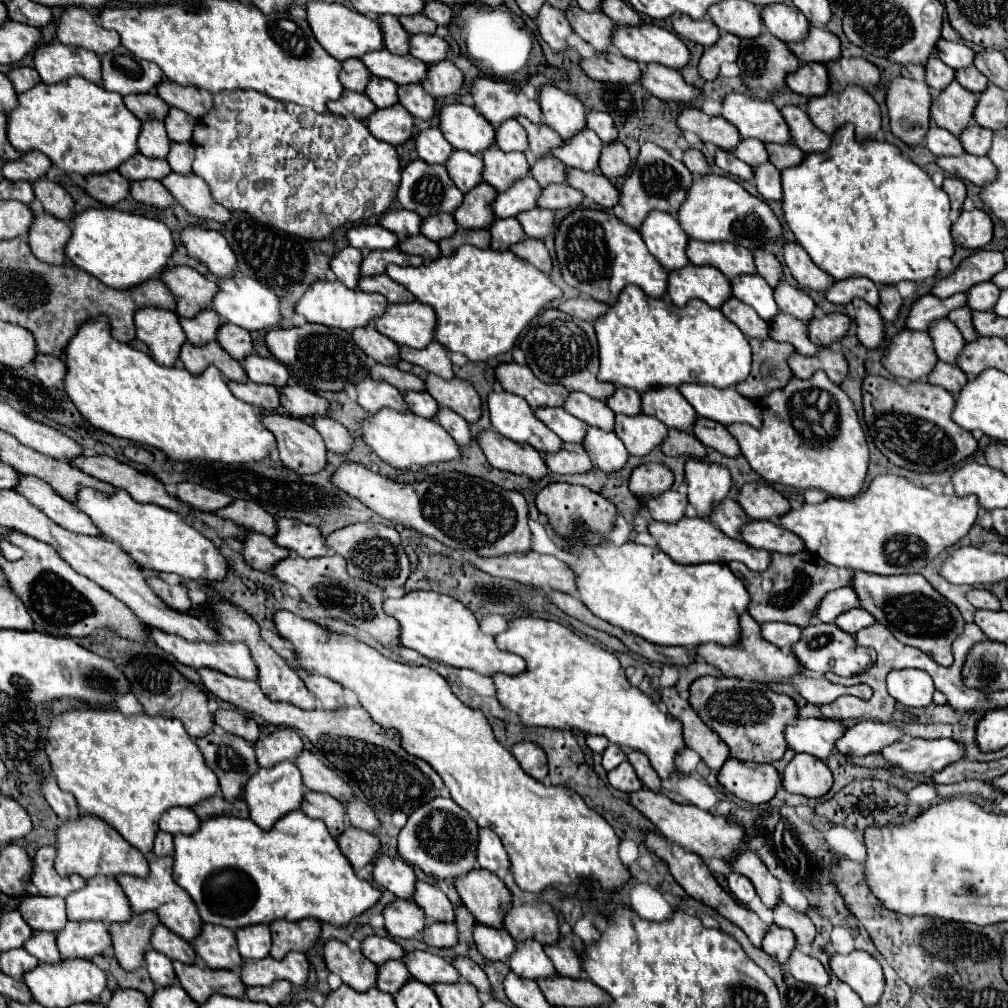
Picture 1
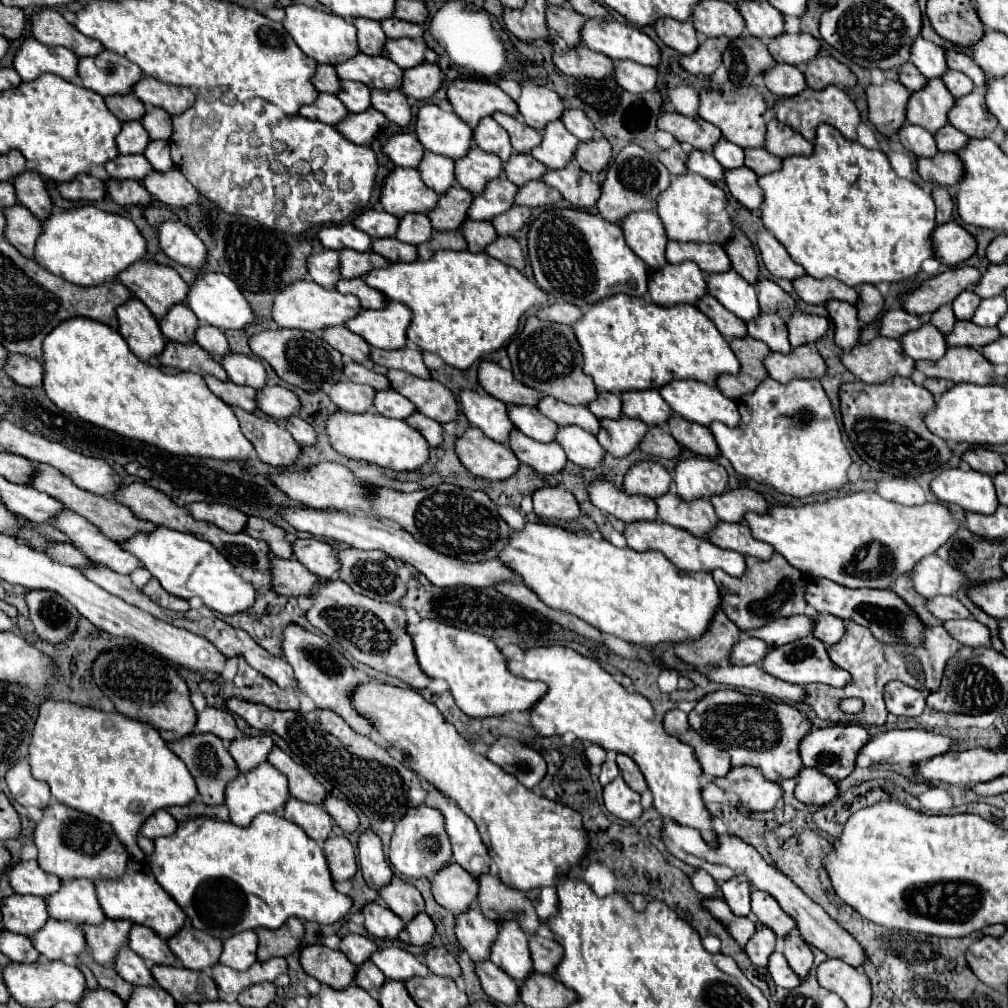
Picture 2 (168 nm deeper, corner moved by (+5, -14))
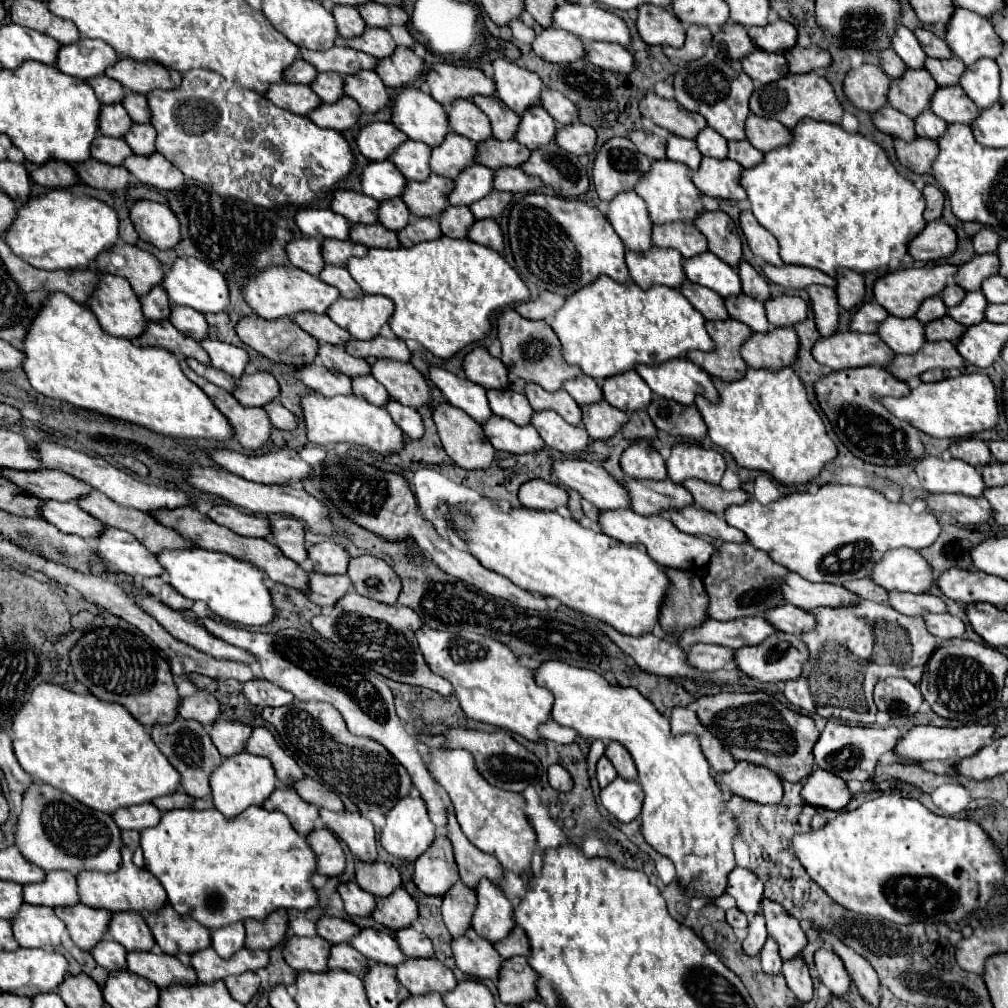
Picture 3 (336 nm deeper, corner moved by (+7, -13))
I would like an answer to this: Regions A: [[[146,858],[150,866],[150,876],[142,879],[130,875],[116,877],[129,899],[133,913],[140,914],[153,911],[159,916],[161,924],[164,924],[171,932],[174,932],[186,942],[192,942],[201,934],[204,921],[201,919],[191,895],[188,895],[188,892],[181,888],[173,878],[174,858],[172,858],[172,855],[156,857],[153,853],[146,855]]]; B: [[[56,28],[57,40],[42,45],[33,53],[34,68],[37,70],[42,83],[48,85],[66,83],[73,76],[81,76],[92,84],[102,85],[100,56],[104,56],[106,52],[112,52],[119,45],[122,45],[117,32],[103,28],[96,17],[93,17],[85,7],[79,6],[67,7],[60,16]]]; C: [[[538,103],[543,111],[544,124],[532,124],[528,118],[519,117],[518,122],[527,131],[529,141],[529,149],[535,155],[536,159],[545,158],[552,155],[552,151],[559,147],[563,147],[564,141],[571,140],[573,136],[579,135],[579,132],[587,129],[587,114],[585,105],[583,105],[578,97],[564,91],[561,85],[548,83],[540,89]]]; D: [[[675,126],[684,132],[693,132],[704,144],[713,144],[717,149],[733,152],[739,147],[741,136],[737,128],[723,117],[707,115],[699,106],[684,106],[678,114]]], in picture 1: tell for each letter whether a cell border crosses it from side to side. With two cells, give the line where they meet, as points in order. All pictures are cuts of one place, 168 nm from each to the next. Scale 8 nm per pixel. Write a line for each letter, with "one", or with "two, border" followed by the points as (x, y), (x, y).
A: one
B: two, border (56, 40), (67, 45), (88, 49), (99, 57)
C: two, border (544, 124), (550, 126), (564, 140)
D: one

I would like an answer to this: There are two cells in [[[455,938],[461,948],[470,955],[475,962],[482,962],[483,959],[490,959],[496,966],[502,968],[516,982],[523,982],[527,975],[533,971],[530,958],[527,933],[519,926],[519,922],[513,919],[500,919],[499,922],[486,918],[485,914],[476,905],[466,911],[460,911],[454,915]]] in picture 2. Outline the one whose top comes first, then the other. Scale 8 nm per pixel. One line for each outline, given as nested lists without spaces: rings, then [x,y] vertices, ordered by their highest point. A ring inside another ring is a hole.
[[[476,905],[454,915],[455,938],[475,962],[489,959],[491,943],[498,932],[498,922],[486,918]]]
[[[500,919],[490,948],[490,961],[519,983],[533,971],[528,937],[516,920]]]

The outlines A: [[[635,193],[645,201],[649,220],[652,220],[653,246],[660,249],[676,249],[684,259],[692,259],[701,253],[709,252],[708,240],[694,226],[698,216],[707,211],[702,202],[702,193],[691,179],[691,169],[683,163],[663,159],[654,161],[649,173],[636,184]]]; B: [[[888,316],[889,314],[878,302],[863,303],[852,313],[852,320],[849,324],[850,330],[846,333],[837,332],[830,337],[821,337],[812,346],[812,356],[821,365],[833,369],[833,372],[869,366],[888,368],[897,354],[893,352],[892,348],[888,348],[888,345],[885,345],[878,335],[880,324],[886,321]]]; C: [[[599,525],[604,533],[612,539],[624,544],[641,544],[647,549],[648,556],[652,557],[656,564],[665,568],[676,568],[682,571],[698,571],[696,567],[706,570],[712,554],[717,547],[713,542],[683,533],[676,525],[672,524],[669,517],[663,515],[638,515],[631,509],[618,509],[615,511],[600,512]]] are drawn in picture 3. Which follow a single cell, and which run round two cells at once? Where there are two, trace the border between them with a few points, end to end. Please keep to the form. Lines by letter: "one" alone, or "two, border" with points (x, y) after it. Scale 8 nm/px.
A: two, border (692, 224), (675, 221), (653, 225)
B: two, border (850, 330), (864, 332), (877, 334)
C: one

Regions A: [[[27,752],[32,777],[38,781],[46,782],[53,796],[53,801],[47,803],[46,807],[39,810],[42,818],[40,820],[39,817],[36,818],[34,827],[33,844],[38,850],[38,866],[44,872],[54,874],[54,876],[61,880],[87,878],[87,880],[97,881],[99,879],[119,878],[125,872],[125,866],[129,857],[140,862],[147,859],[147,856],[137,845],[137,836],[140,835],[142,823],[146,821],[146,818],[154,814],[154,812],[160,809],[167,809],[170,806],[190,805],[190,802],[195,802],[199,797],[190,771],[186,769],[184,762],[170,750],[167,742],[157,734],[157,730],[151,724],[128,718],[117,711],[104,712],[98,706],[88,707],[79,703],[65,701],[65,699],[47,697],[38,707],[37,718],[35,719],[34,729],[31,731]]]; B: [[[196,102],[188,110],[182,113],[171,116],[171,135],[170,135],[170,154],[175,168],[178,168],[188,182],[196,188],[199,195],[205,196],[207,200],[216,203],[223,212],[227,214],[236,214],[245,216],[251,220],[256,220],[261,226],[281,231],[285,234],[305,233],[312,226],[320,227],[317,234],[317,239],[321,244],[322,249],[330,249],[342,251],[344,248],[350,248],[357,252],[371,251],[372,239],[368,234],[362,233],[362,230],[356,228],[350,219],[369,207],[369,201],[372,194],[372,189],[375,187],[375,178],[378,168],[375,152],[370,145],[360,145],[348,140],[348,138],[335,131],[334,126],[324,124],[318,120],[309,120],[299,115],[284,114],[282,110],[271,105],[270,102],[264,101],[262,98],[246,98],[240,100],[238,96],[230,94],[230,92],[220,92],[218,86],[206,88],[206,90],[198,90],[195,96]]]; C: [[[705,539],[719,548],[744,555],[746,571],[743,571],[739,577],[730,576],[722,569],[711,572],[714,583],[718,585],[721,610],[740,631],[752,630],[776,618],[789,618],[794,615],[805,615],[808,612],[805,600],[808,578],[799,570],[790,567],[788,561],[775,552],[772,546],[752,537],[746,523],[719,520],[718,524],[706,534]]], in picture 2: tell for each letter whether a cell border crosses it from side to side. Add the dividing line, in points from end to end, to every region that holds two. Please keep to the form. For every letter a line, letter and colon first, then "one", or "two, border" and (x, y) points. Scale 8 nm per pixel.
A: two, border (53, 799), (64, 802), (75, 809), (107, 822), (127, 850), (129, 856)
B: two, border (349, 220), (325, 224), (320, 227)
C: two, border (774, 551), (768, 558), (758, 558), (749, 554), (744, 555)

